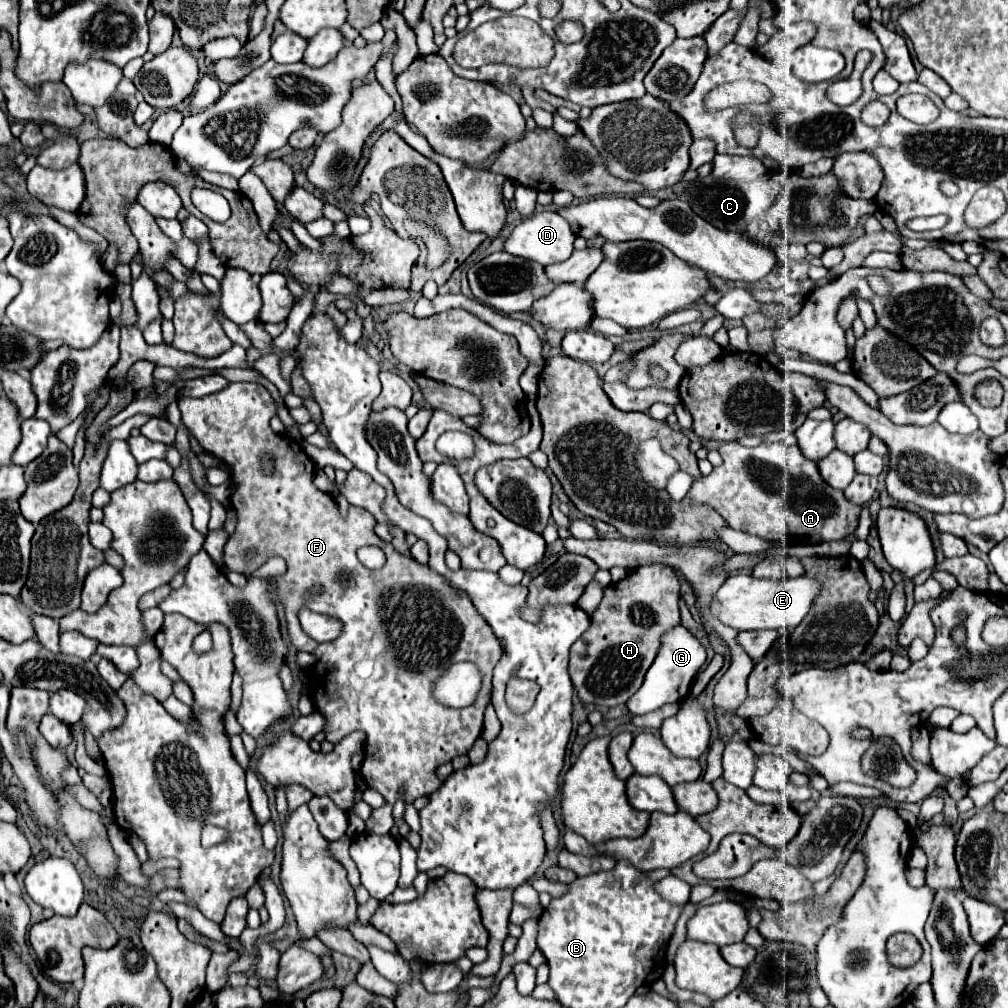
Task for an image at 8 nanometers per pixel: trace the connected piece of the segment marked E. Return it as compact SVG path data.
M732 575L714 595L710 609L724 623L736 631L756 629L794 629L812 609L812 601L820 597L822 583L816 577L800 575L788 579L756 579L752 575Z

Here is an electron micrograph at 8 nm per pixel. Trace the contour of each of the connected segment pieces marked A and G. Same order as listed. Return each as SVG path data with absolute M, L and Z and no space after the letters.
M730 441L718 451L724 463L714 467L710 475L694 481L686 499L712 505L732 529L746 531L766 541L796 539L798 543L810 545L846 539L854 533L862 507L848 503L840 489L828 487L820 477L818 465L804 459L798 447L762 443L750 449Z
M682 625L670 629L662 637L662 647L660 647L652 667L648 669L642 687L628 699L628 703L626 703L628 711L632 715L644 715L644 713L656 711L668 703L684 701L690 695L692 683L694 683L694 679L700 673L704 663L706 663L706 649L702 647L702 643Z

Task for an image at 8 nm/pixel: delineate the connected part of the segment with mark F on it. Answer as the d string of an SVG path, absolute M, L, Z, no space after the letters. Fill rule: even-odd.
M230 383L224 391L218 391L218 393L212 393L212 395L204 395L204 397L198 397L198 399L196 399L196 397L186 397L186 395L182 395L182 397L178 397L178 407L180 407L180 413L182 413L182 423L188 427L188 431L192 433L192 437L200 443L200 447L202 447L206 453L210 453L210 455L218 457L220 461L224 461L226 467L230 469L230 475L232 475L230 479L232 479L232 485L234 485L236 491L232 493L230 501L232 501L232 507L236 509L238 523L236 523L236 533L230 537L230 541L228 541L226 547L224 547L224 565L226 565L230 571L238 571L238 573L256 571L256 569L264 563L264 553L276 553L276 555L284 557L284 561L286 561L286 565L288 565L286 575L274 579L274 593L278 595L280 603L284 605L286 629L288 629L288 635L290 635L290 643L292 643L298 651L306 651L306 653L310 653L310 655L314 655L314 657L318 659L318 663L314 665L314 671L318 673L318 677L320 677L320 681L322 681L322 691L320 691L322 697L312 697L312 699L314 699L316 711L318 711L320 715L324 715L324 719L326 719L326 725L324 725L326 729L322 729L322 731L324 731L324 735L326 735L326 741L340 741L340 739L344 739L344 737L346 737L348 733L352 733L352 731L362 731L362 733L366 735L366 739L364 739L364 761L362 761L360 773L362 773L366 785L368 785L370 789L382 793L382 797L386 799L386 803L384 803L380 809L374 809L374 811L372 811L370 819L366 821L366 831L368 831L368 833L378 833L378 835L388 835L390 829L392 829L392 825L394 825L394 823L392 823L392 807L394 807L394 803L398 801L398 797L404 795L404 803L412 803L414 799L418 799L418 797L422 797L422 795L430 795L432 791L436 791L436 789L440 787L440 783L442 783L442 781L436 777L436 769L438 769L440 765L452 761L452 759L458 757L458 755L467 754L476 741L476 737L482 733L484 711L486 711L486 707L488 707L488 703L490 703L492 669L496 667L496 663L498 663L498 659L500 659L500 649L502 649L502 645L500 645L500 641L496 639L496 635L492 633L490 625L484 621L484 617L478 615L478 611L474 609L472 601L466 597L464 591L456 591L456 589L450 585L450 581L448 581L446 577L442 577L440 573L436 573L436 571L430 569L428 565L422 565L422 563L414 561L412 557L406 557L406 555L398 553L390 543L380 541L380 537L376 537L376 533L374 533L376 519L374 519L366 509L350 505L350 507L348 507L348 513L346 513L346 517L344 517L344 515L340 513L340 509L338 509L338 505L336 505L336 501L334 501L334 497L314 487L314 483L312 483L312 477L314 477L314 463L308 459L308 455L304 453L304 449L302 449L292 437L278 435L278 433L272 431L272 427L270 427L270 417L276 413L276 405L274 405L274 399L270 397L270 393L268 393L262 385L256 385L256 383ZM264 457L272 457L272 461L274 461L274 471L272 471L272 473L266 473L266 471L262 469L262 459L264 459ZM364 545L378 545L378 547L386 553L386 565L384 565L380 571L366 569L366 567L358 561L356 551L358 551L360 547L364 547ZM250 551L252 551L252 557L246 559L246 555L248 555ZM312 587L318 587L320 593L308 597L306 593L308 593ZM302 607L308 607L310 611L328 615L328 617L332 617L332 619L340 619L340 621L342 621L342 633L340 633L340 637L334 639L334 641L328 641L328 643L318 643L318 641L314 641L312 637L308 637L308 635L302 631L300 621L298 621L298 611L300 611ZM458 661L472 661L472 663L476 663L476 665L480 667L482 675L484 675L484 689L480 689L480 697L478 697L480 707L452 709L452 707L446 707L446 705L442 705L440 701L436 701L436 699L432 697L432 683L434 683L440 675L444 675L444 671L446 671L450 665L454 665L454 663L458 663Z

